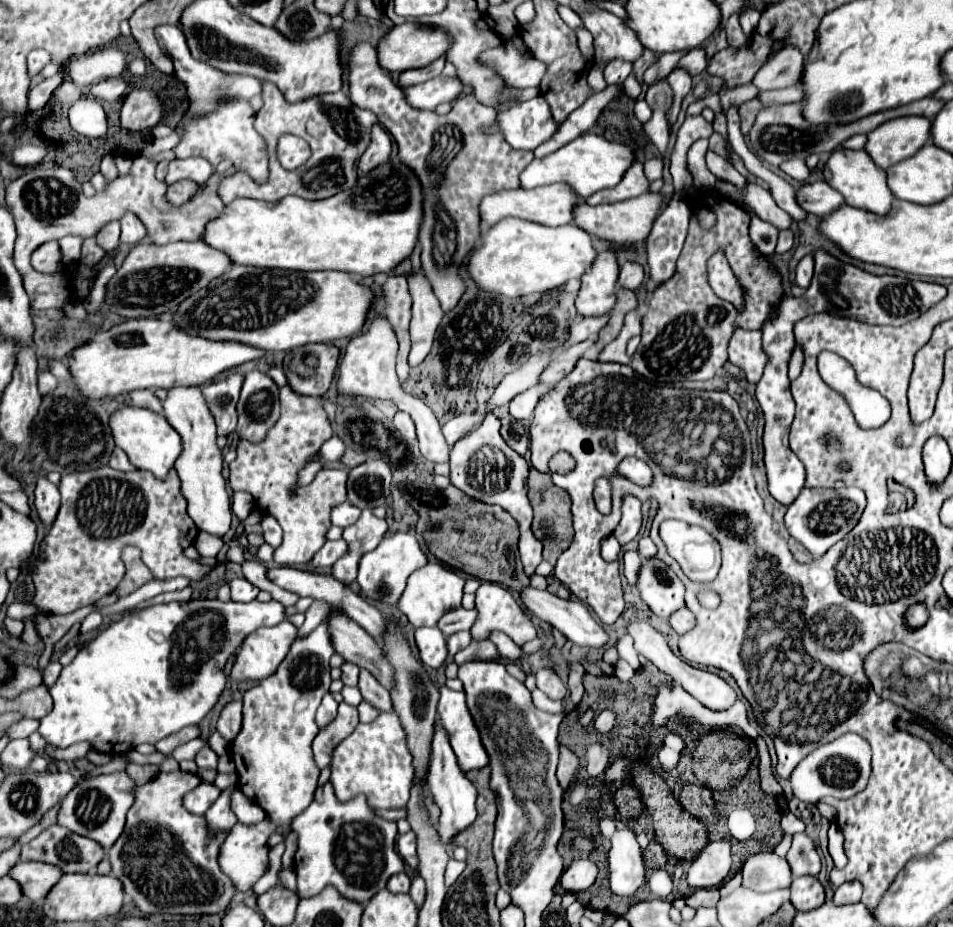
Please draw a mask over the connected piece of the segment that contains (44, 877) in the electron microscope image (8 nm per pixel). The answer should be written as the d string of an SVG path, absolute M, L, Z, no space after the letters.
M16 862L10 868L8 876L20 884L22 894L26 898L30 898L36 904L42 904L42 898L46 898L46 894L50 892L50 886L58 882L58 876L62 876L62 870L46 862Z

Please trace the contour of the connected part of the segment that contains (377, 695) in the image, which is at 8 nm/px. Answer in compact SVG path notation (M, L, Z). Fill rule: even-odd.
M360 670L358 690L360 690L360 694L364 696L364 700L368 704L378 708L380 712L388 712L388 708L390 708L390 694L368 670Z

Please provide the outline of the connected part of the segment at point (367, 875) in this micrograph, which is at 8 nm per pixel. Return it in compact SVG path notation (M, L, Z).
M330 782L318 786L310 806L294 818L292 830L298 834L294 870L300 898L312 898L326 886L334 886L344 898L362 904L386 888L390 876L404 872L404 862L394 850L396 822L374 814L362 794L348 802L338 802Z

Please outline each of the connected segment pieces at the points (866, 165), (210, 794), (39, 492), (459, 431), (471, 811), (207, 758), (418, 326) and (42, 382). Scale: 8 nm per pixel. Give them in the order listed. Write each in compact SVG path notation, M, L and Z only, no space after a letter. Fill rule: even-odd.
M834 150L824 166L824 180L844 196L844 202L848 206L862 208L880 216L884 216L890 210L890 204L894 200L890 188L886 186L886 172L874 166L874 162L870 162L870 156L864 150Z
M200 784L200 786L196 786L192 792L188 792L188 794L184 794L184 798L182 798L182 804L184 804L184 808L186 810L190 810L192 814L204 814L214 802L216 802L216 798L220 796L220 790L216 790L216 786L214 784Z
M40 478L34 494L36 494L34 506L36 506L38 518L40 518L40 522L44 524L44 528L48 530L48 528L54 524L56 512L58 512L58 506L60 506L58 488L56 488L54 484L50 484L46 478Z
M460 414L460 416L452 418L452 420L448 420L448 422L442 426L446 444L448 444L448 446L454 446L460 438L464 438L466 434L470 434L472 428L474 428L474 420L472 420L470 414Z
M436 722L436 734L432 740L432 762L430 762L430 774L426 778L426 786L432 796L434 806L440 810L438 828L436 828L438 836L440 836L442 844L450 844L458 832L466 830L476 820L476 808L474 808L476 790L474 790L474 784L462 774L462 770L458 770L454 752L450 750L446 734L442 734L442 730L438 730L438 722Z
M204 748L196 754L198 768L216 768L216 762L218 762L218 756L210 748Z
M422 270L410 272L406 278L410 286L410 296L412 296L412 322L410 322L412 350L410 350L408 362L410 366L416 366L428 356L434 344L434 334L438 330L438 324L444 312Z
M48 370L40 372L40 376L38 376L38 390L40 390L40 396L48 396L56 386L58 386L58 380L56 380Z

